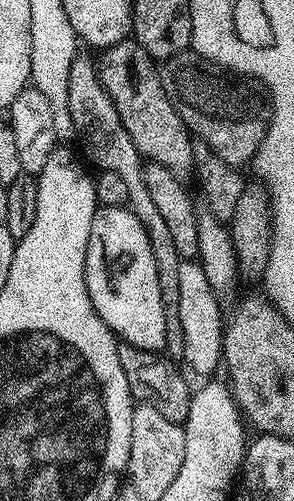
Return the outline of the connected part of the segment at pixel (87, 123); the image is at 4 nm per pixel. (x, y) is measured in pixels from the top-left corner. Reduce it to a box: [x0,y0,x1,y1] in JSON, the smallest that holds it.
[67,54,183,357]

